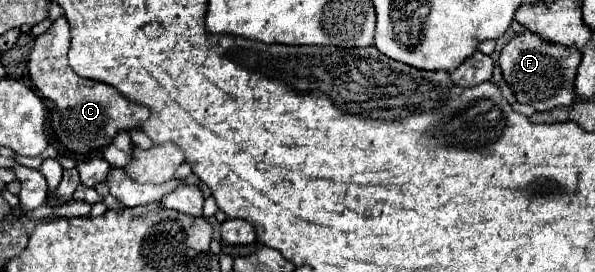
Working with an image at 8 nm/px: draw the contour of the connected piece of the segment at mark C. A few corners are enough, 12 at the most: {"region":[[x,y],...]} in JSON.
{"region":[[62,16],[28,56],[50,102],[48,136],[84,160],[150,110],[114,86],[74,74]]}

